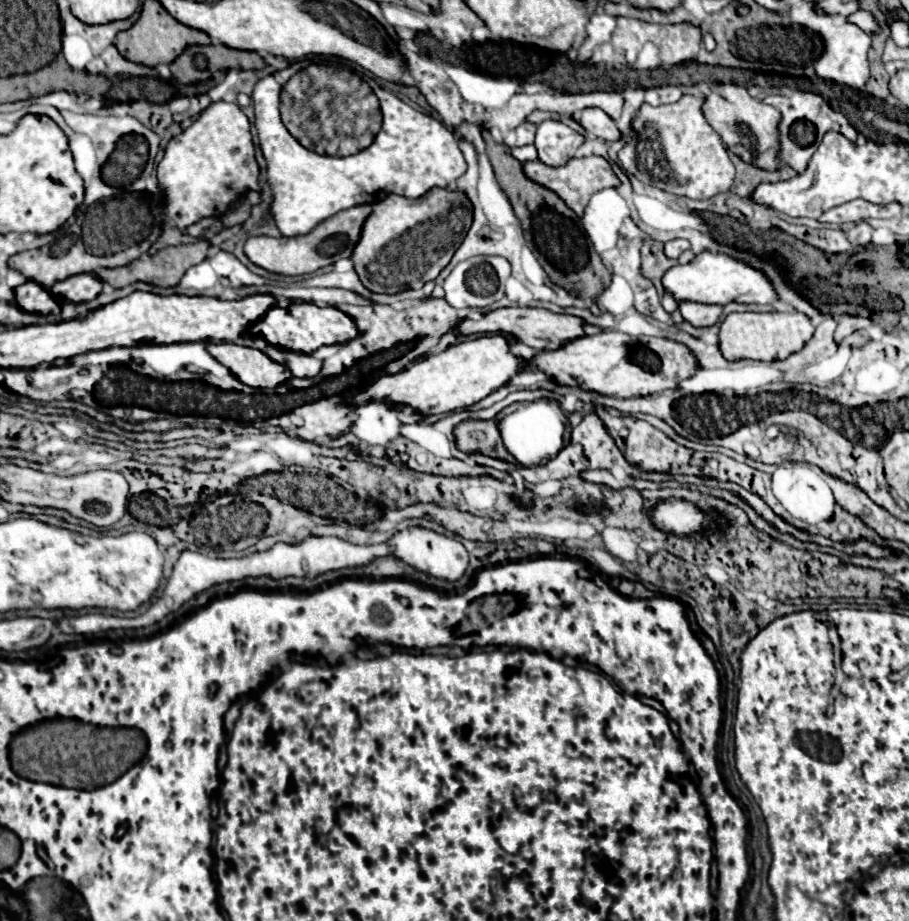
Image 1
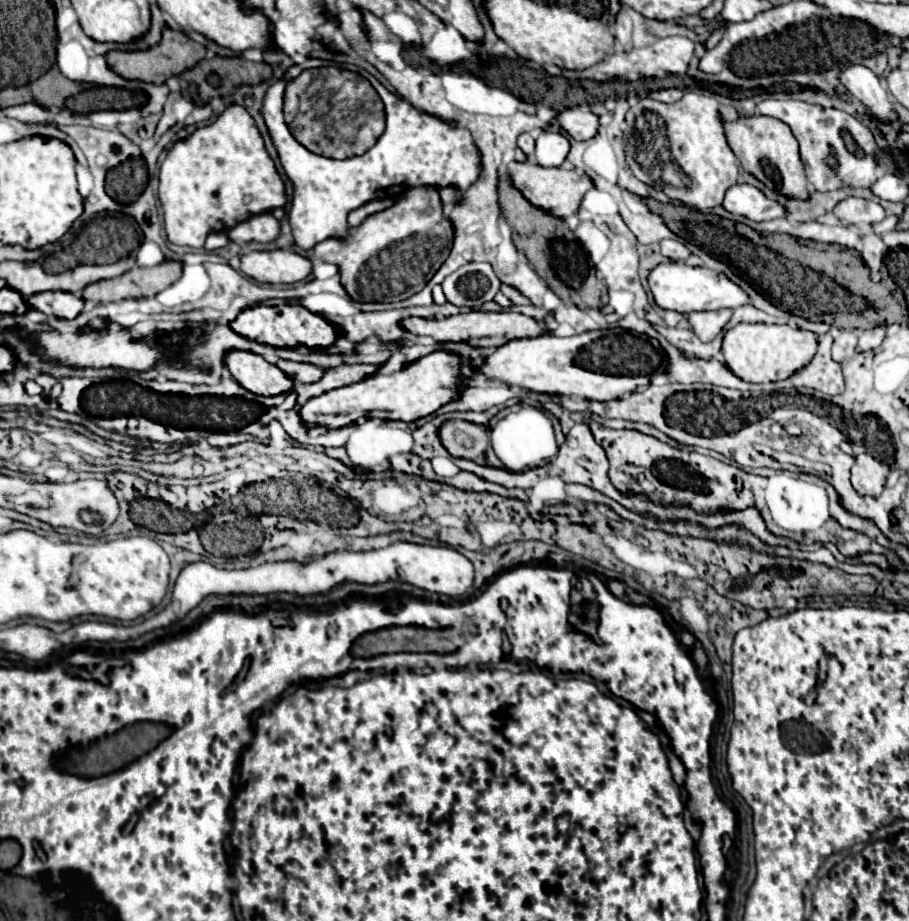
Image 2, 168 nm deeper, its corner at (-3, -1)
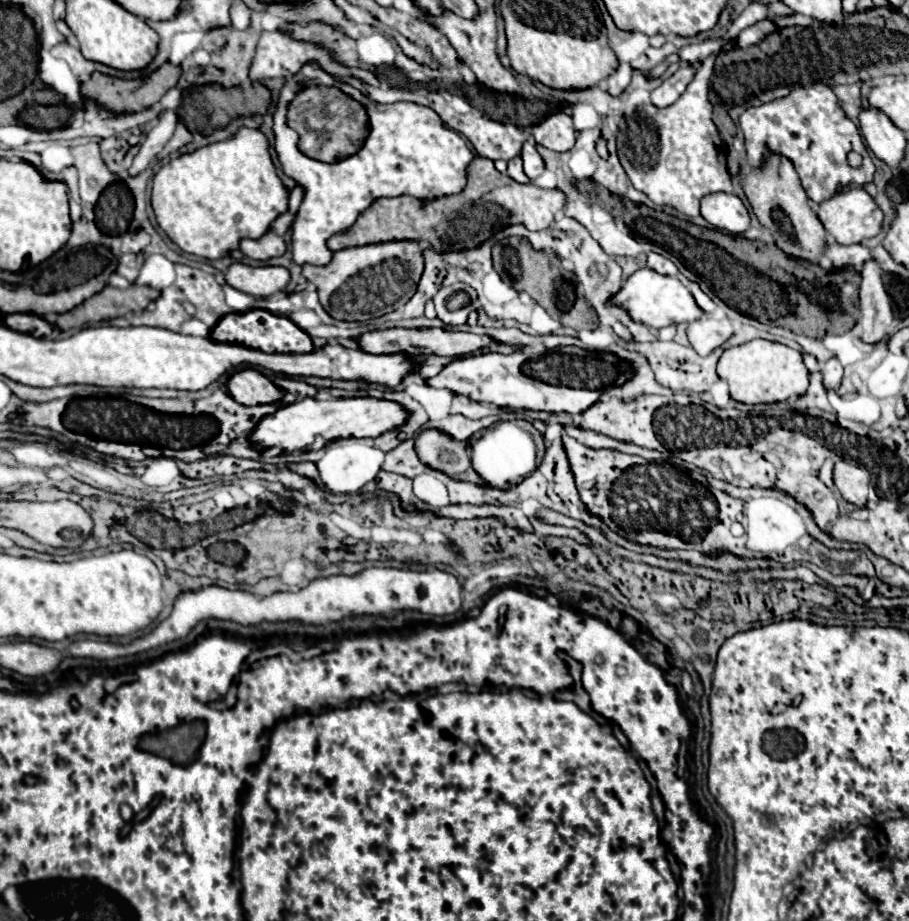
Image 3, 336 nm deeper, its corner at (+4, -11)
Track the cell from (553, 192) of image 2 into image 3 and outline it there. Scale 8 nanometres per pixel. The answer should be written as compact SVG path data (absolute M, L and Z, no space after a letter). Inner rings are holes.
M476 157L468 167L468 187L458 195L448 195L440 199L432 199L428 203L416 197L394 197L394 199L378 199L368 207L368 213L358 217L358 221L344 233L336 233L328 239L328 247L332 251L368 245L380 241L394 239L430 239L430 243L438 251L458 251L464 247L476 247L484 239L492 237L504 223L524 224L530 231L546 229L558 211L564 209L564 193L558 189L542 189L534 183L516 183L506 173L499 172L492 160ZM494 203L498 207L488 207ZM507 219L507 220L506 220ZM426 235L426 237L424 237Z

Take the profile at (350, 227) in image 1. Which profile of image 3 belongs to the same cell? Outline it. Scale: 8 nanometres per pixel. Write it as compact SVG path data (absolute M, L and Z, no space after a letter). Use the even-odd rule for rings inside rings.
M232 263L226 273L226 283L242 293L254 297L268 297L284 291L290 281L286 267L250 267L244 263Z

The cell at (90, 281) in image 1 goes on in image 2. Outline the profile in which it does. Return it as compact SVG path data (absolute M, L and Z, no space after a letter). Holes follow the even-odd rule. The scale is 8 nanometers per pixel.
M45 291L45 293L37 293L37 295L29 297L27 305L49 317L75 319L81 313L85 301L67 291Z

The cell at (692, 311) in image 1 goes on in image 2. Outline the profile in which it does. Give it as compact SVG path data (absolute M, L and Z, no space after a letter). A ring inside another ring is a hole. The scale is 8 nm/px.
M731 309L699 311L699 313L689 313L689 323L701 341L713 341L729 323L731 315L733 315Z

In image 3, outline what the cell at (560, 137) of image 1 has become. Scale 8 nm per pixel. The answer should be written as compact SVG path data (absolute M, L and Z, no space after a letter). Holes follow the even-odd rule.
M530 139L524 143L522 147L522 159L524 159L524 173L530 177L530 179L536 179L538 175L544 173L544 159L542 155L536 151L536 141Z

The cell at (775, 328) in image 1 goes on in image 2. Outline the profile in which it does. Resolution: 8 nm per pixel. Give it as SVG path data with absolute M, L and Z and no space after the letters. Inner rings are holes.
M739 323L723 337L723 357L729 369L743 381L769 383L783 381L809 365L817 351L817 341L811 331L793 329L789 325Z

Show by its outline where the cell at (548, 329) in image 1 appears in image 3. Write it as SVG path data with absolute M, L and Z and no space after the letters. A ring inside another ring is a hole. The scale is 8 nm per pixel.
M384 329L384 331L368 331L362 337L358 337L358 343L364 351L376 353L376 355L390 355L392 351L410 351L414 349L416 353L424 355L442 355L442 357L465 357L472 355L478 349L488 347L492 337L488 335L474 335L474 333L464 333L464 331L454 331L454 329Z

